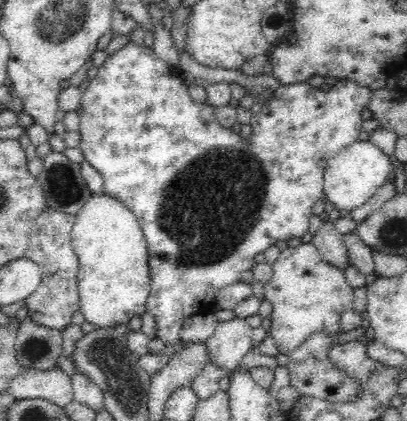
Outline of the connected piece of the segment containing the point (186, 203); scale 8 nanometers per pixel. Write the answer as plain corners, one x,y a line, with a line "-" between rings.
132,40
127,41
123,48
108,55
103,65
98,67
99,73
92,79
87,90
82,93
79,132
81,144
78,146
83,151
85,162
90,163
103,176
103,192
119,199
130,211
134,212
137,222
143,230
147,248
149,248
149,297
145,301
146,311
155,316
157,333
155,338
161,338
166,345
179,344
180,331
187,318
193,315
204,314
213,317
213,313
220,311
215,305
214,299
220,289
237,283
243,271
253,267
253,257
257,253
264,253
269,247
273,247
277,241
289,241
293,237
302,237
307,233
310,225
310,217
314,215
313,206
325,196
323,193
323,175
329,159
349,145
356,143
359,134
363,131
362,111
369,107
371,93
367,86
361,86
353,80
339,80
331,86
329,91
322,91
319,87
313,87
307,82
295,83
289,86
279,86
274,91
270,100
264,102
260,114
252,115
252,133
249,137
238,135
230,128
219,126
215,109
209,103
195,102
188,93
188,86
169,73
167,65
159,59
151,47
137,45

